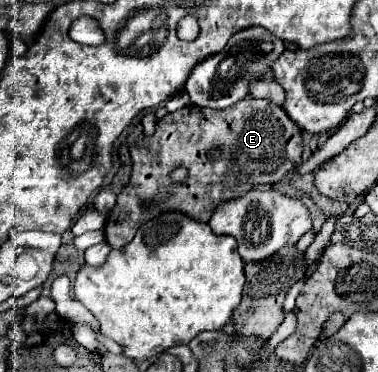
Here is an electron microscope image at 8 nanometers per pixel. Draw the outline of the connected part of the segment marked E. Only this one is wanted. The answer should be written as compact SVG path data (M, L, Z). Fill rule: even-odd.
M245 97L227 109L187 105L167 113L157 121L155 133L151 137L141 135L129 151L133 163L131 181L117 195L117 203L105 223L105 239L113 249L127 245L145 221L163 211L185 213L195 221L207 223L217 203L243 197L249 187L279 183L301 161L303 145L301 131L279 105L267 99ZM215 149L223 149L217 163L211 159ZM177 167L185 167L189 173L183 183L171 179L171 171ZM147 197L155 197L155 203L147 205Z

